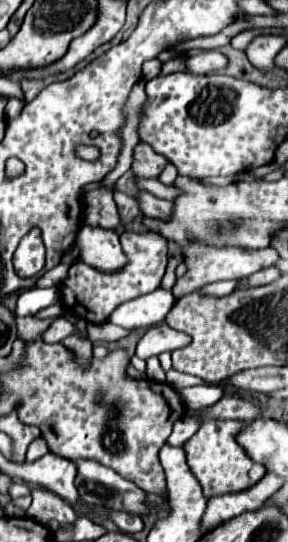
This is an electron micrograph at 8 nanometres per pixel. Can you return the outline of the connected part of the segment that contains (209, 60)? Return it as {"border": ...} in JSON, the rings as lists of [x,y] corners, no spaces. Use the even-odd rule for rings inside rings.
{"border":[[[202,51],[196,57],[188,57],[188,71],[196,75],[206,75],[214,73],[218,69],[224,69],[228,59],[220,51]]]}

